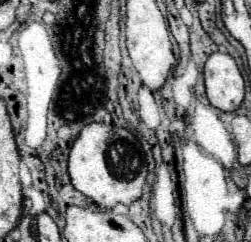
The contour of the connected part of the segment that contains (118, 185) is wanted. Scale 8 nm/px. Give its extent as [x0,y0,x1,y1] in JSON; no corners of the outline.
[68,122,146,208]

